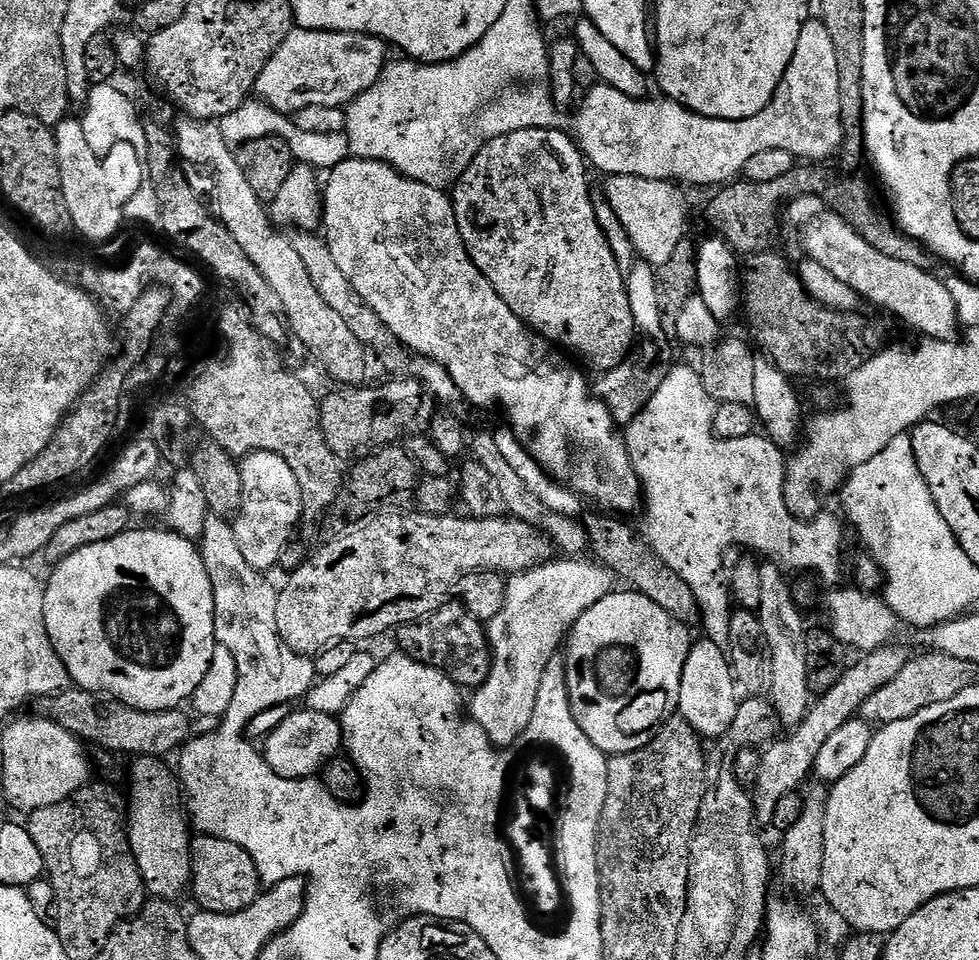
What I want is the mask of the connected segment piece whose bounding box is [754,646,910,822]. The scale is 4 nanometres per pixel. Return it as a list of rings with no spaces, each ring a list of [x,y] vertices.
[[[889,646],[887,648],[880,648],[877,652],[869,652],[863,657],[864,660],[861,664],[856,664],[824,697],[820,702],[815,703],[815,706],[811,709],[802,724],[795,729],[785,740],[783,738],[777,739],[775,743],[767,749],[768,753],[760,760],[760,773],[756,776],[756,792],[754,796],[755,815],[759,817],[761,821],[769,820],[769,822],[775,821],[776,807],[782,798],[793,795],[804,784],[804,779],[809,775],[813,775],[816,767],[816,759],[818,754],[822,750],[822,746],[826,746],[826,742],[830,742],[830,738],[838,730],[842,730],[842,726],[846,726],[851,720],[857,719],[861,715],[862,709],[872,695],[878,690],[882,690],[884,686],[890,682],[894,682],[900,674],[902,674],[904,668],[909,667],[910,659],[908,660],[908,652],[904,648],[896,648],[897,646]]]

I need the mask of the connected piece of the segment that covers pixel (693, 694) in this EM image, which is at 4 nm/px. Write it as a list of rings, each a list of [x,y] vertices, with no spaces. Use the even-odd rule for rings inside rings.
[[[711,640],[700,641],[688,656],[682,694],[680,695],[679,715],[687,721],[701,737],[719,739],[740,716],[740,697],[738,698],[738,680],[727,651]]]

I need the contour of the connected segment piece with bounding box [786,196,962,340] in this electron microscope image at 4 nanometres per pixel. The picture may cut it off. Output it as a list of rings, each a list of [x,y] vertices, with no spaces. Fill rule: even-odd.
[[[803,196],[793,200],[786,208],[786,224],[796,228],[801,246],[808,251],[807,257],[842,278],[859,297],[864,299],[865,296],[889,308],[914,331],[921,332],[921,337],[929,340],[957,339],[962,325],[954,296],[936,272],[918,270],[918,266],[910,266],[910,262],[900,262],[898,258],[890,258],[890,254],[882,254],[882,250],[870,246],[866,238],[862,238],[840,215],[827,207],[822,198]]]

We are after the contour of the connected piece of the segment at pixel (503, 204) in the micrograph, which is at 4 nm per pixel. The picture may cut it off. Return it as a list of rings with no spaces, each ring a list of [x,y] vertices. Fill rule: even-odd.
[[[560,128],[522,129],[488,141],[473,158],[472,164],[465,169],[462,187],[464,186],[464,200],[468,203],[468,212],[472,215],[472,228],[476,231],[476,244],[474,240],[476,265],[486,274],[486,278],[495,286],[498,294],[523,318],[524,323],[533,332],[539,332],[545,340],[569,353],[577,352],[578,355],[585,356],[594,367],[600,368],[601,373],[605,373],[629,359],[628,351],[631,350],[636,336],[638,337],[638,327],[634,311],[631,309],[629,281],[626,279],[626,273],[624,274],[620,269],[620,260],[616,257],[617,249],[599,224],[598,214],[595,212],[597,201],[594,197],[592,198],[592,184],[588,181],[588,172],[590,173],[590,165],[579,143],[573,137],[571,140],[564,130]]]

